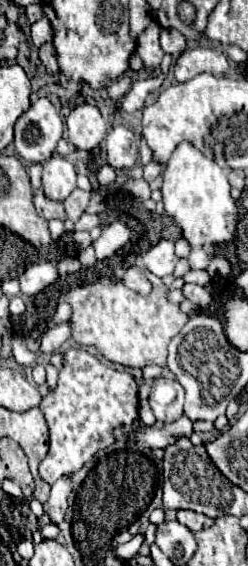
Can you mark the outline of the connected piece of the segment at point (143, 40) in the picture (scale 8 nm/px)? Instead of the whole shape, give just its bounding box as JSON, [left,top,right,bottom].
[137,22,165,68]

